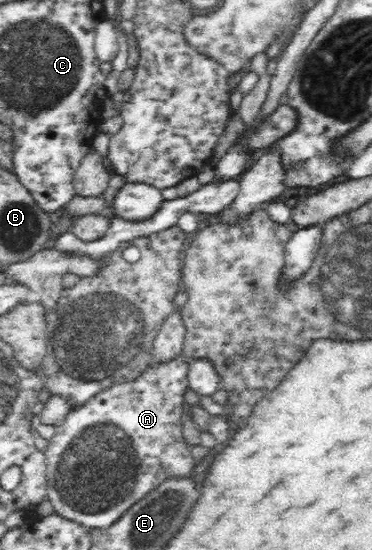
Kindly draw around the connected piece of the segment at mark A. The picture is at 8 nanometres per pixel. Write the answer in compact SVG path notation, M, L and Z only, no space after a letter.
M177 354L168 360L155 360L146 366L143 373L140 373L133 381L115 382L112 386L93 394L93 397L90 397L89 401L72 408L62 421L62 424L56 427L56 433L51 437L47 449L44 451L47 460L48 499L56 515L70 521L70 523L82 525L82 527L89 530L106 528L114 521L117 521L118 517L121 517L121 514L125 513L135 502L143 499L143 497L147 497L148 493L153 491L155 486L158 486L165 478L193 474L194 462L193 458L191 458L191 449L189 449L189 444L187 444L185 435L183 435L183 415L188 410L183 395L190 388L189 380L187 379L187 375L189 375L189 363L190 359L187 359L182 354Z

